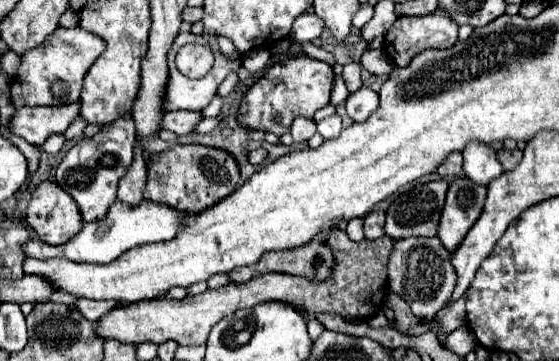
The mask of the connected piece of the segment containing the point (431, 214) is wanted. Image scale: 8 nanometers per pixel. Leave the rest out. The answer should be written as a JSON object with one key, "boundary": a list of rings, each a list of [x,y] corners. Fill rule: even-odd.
{"boundary":[[[437,180],[437,182],[427,182],[427,184],[419,184],[413,190],[401,194],[387,210],[387,222],[385,222],[385,232],[395,238],[395,240],[403,240],[403,238],[411,238],[411,236],[435,236],[437,234],[437,224],[439,224],[439,216],[445,204],[445,196],[447,196],[447,182],[445,180]]]}

